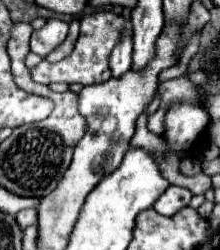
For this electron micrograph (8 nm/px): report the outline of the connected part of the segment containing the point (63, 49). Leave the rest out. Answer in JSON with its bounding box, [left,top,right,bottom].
[46,19,80,63]

